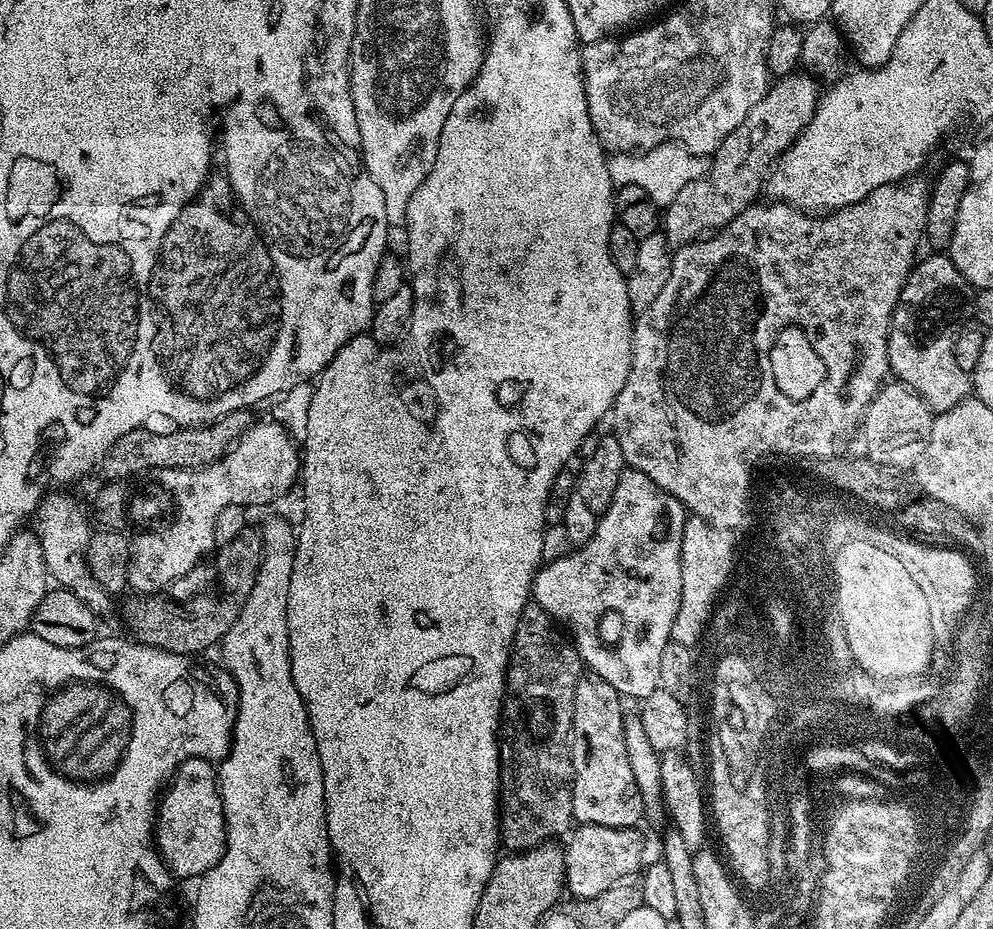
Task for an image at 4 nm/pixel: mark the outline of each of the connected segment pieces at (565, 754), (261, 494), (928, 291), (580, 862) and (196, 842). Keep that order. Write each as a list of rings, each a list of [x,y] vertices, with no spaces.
[[[529,602],[524,606],[524,612],[516,623],[516,632],[510,637],[510,674],[504,678],[504,703],[502,705],[502,732],[512,736],[512,744],[505,743],[500,749],[500,840],[505,849],[526,852],[529,848],[538,848],[547,844],[559,832],[567,833],[572,818],[572,755],[568,752],[568,741],[572,731],[572,715],[574,714],[574,690],[576,682],[582,675],[582,661],[575,647],[566,639],[565,633],[535,604]]]
[[[275,422],[268,424],[253,423],[251,428],[246,429],[240,439],[233,444],[232,449],[227,452],[221,460],[206,465],[205,468],[161,468],[160,484],[167,495],[178,501],[178,522],[174,526],[163,526],[153,535],[140,535],[140,540],[131,544],[128,564],[127,587],[136,594],[160,594],[165,591],[167,584],[180,580],[208,551],[211,553],[217,547],[214,538],[214,522],[226,506],[238,506],[245,510],[260,508],[263,504],[272,504],[280,500],[293,487],[298,484],[300,466],[302,463],[302,452],[291,440],[289,429],[285,425]]]
[[[928,254],[913,267],[908,281],[902,286],[900,301],[892,311],[892,325],[888,331],[888,367],[891,375],[901,384],[914,389],[922,402],[926,402],[933,414],[939,414],[958,406],[958,402],[969,399],[969,373],[958,366],[954,359],[954,338],[956,330],[969,319],[974,299],[974,289],[967,278],[954,266],[951,256],[947,254]]]
[[[593,824],[573,827],[564,848],[564,882],[567,895],[572,895],[576,900],[589,900],[602,894],[602,890],[610,890],[610,886],[635,877],[645,863],[644,836],[640,831],[639,827],[614,828]]]
[[[190,758],[177,766],[159,797],[155,813],[154,839],[173,877],[199,878],[219,862],[224,853],[224,811],[213,761]]]

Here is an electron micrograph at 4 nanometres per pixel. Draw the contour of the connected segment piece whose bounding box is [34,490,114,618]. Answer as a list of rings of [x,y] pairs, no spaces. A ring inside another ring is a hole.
[[[52,490],[45,495],[34,513],[34,521],[36,520],[34,531],[40,539],[42,558],[49,577],[59,587],[76,595],[97,618],[104,618],[104,615],[111,610],[114,600],[107,590],[92,577],[85,556],[94,528],[90,523],[89,515],[87,518],[84,514],[83,506],[68,492],[71,491]],[[88,520],[90,525],[88,525]]]

